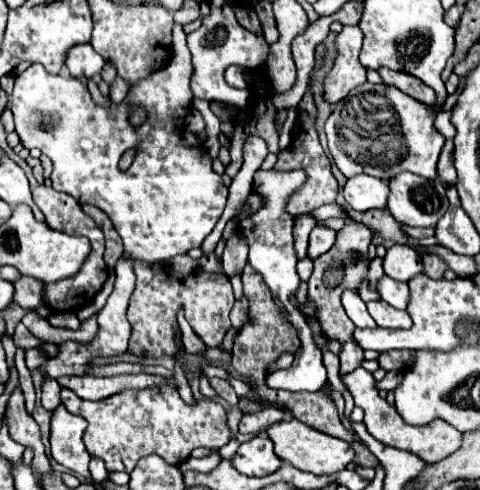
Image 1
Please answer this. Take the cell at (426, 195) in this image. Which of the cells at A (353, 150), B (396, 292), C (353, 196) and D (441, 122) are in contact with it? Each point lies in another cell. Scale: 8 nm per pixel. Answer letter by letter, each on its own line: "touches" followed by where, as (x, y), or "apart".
A: touches (412, 173)
B: apart
C: touches (388, 194)
D: apart

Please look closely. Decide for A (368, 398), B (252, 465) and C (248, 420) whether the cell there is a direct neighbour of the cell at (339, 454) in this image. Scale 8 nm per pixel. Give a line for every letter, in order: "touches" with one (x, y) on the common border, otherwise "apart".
A: apart
B: touches (273, 447)
C: touches (273, 423)

